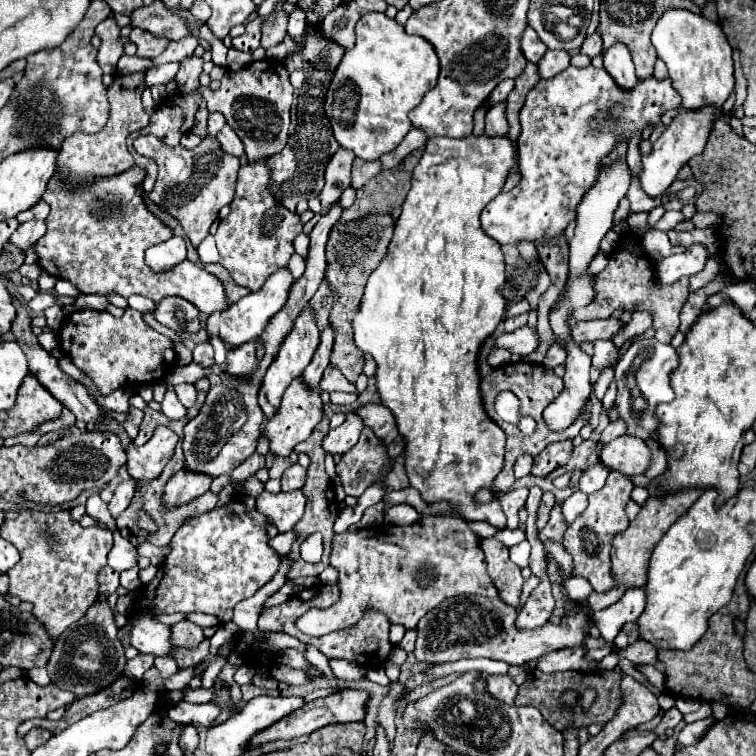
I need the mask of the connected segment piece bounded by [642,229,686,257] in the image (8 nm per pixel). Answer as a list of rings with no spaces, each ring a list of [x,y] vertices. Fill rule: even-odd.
[[[653,229],[643,235],[642,244],[648,252],[658,251],[663,257],[686,251],[683,246],[671,245],[667,233]]]

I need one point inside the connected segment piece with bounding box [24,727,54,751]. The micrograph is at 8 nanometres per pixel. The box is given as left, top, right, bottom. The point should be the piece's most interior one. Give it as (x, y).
(36, 737)

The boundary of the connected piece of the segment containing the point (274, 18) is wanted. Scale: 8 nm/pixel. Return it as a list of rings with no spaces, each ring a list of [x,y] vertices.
[[[272,11],[270,17],[262,23],[262,47],[274,47],[282,43],[286,37],[286,23],[288,23],[288,13],[282,11]]]

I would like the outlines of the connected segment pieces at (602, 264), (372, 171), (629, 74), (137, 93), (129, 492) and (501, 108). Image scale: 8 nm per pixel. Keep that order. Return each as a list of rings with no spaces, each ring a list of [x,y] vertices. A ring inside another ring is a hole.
[[[599,251],[588,268],[588,274],[596,275],[608,265],[609,253]]]
[[[354,159],[352,165],[352,189],[360,189],[366,181],[370,181],[374,175],[380,173],[380,163],[378,161],[362,161],[362,159]]]
[[[622,45],[610,47],[604,53],[604,69],[624,91],[634,89],[638,83],[638,77],[634,73],[634,63],[630,59],[630,51],[626,51],[626,47],[622,47]]]
[[[132,73],[132,75],[116,75],[112,87],[108,89],[108,101],[110,101],[110,119],[106,127],[94,135],[70,135],[62,151],[58,155],[58,169],[62,179],[70,187],[86,185],[92,183],[96,177],[108,177],[108,175],[118,175],[134,165],[134,159],[126,147],[126,137],[132,131],[138,131],[146,127],[148,123],[148,113],[142,109],[142,89],[146,87],[144,83],[144,73]]]
[[[128,479],[128,481],[120,481],[118,483],[118,487],[114,491],[114,497],[108,503],[112,517],[118,517],[130,505],[130,501],[134,497],[134,491],[136,491],[136,481],[134,479]]]
[[[494,105],[486,113],[486,137],[496,137],[496,135],[506,135],[508,133],[508,121],[506,121],[506,105]]]

